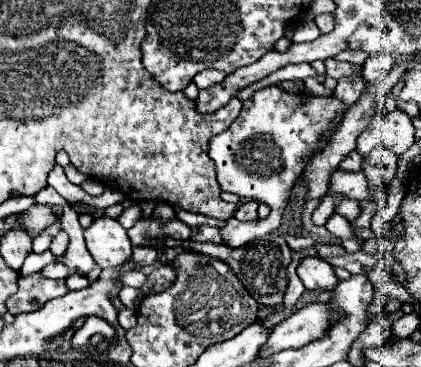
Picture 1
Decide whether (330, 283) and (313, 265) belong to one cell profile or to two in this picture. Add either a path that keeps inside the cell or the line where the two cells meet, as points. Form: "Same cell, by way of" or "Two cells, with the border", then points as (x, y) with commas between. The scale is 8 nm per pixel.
Same cell, by way of (314, 274)

